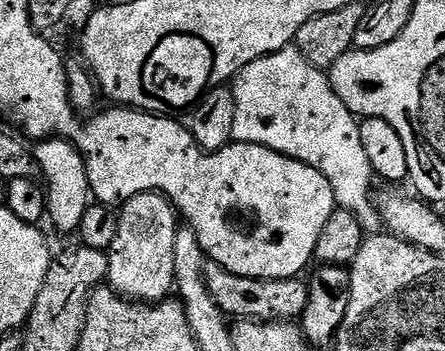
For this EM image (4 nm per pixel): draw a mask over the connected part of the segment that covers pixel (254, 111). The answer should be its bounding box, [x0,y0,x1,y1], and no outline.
[233,47,384,235]

